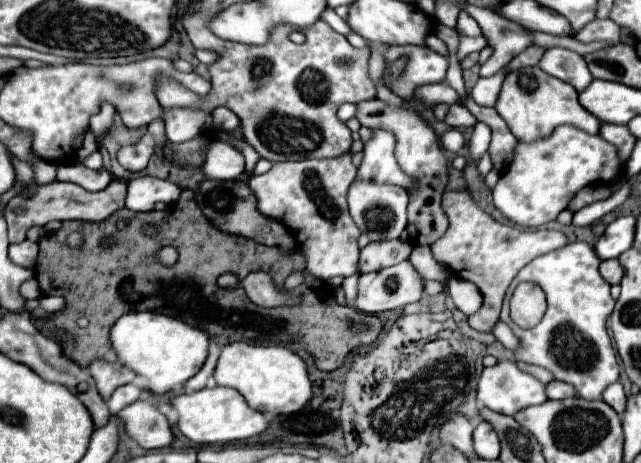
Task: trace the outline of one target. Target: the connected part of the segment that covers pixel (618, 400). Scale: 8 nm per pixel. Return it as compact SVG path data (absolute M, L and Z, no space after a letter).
M615 382L615 384L609 384L605 390L603 390L603 396L601 396L615 412L621 414L621 408L625 408L625 392L623 392L623 386L621 382Z

